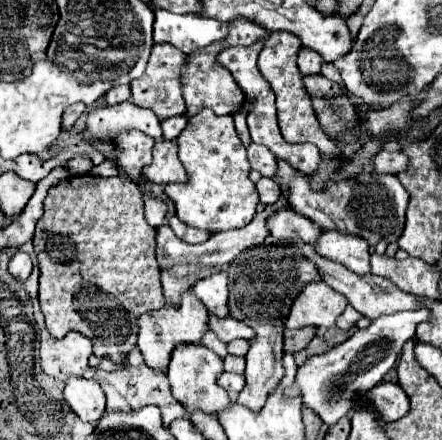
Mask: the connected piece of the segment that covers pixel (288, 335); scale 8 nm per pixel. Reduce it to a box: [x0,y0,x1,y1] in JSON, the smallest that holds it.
[285,328,317,352]

